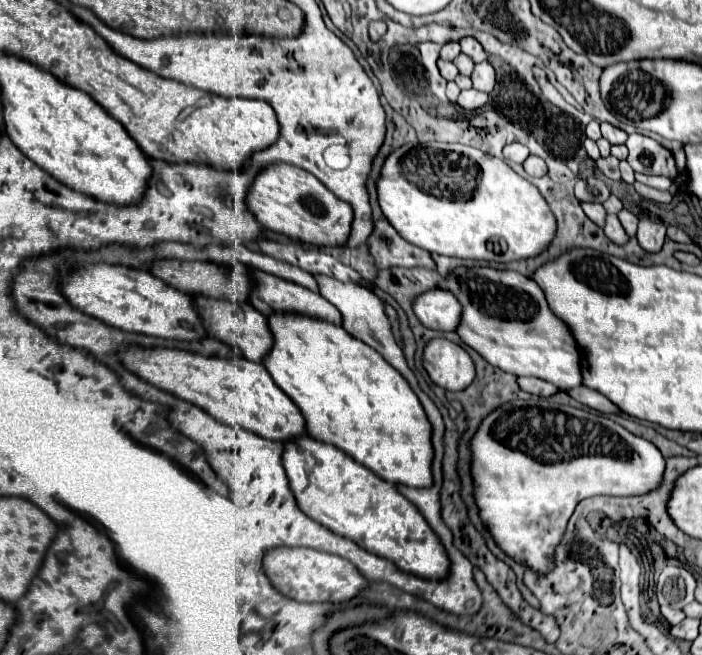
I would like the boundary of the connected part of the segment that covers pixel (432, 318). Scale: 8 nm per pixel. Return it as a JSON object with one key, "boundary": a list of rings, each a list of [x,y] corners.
{"boundary":[[[437,288],[427,294],[421,294],[421,298],[415,298],[413,310],[423,322],[423,326],[431,330],[455,332],[461,322],[463,306],[453,292]]]}

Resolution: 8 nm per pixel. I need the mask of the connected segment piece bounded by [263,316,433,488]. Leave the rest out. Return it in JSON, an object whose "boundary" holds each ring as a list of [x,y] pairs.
{"boundary":[[[269,318],[269,326],[275,334],[275,346],[263,364],[271,372],[275,384],[301,408],[311,438],[337,446],[391,484],[417,488],[433,486],[431,424],[409,382],[385,362],[381,354],[347,334],[341,326],[319,322],[317,318]]]}

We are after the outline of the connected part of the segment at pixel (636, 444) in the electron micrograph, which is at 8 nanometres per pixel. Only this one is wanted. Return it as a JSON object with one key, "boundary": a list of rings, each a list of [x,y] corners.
{"boundary":[[[531,398],[531,400],[515,400],[515,402],[507,402],[503,404],[499,410],[495,410],[493,414],[489,414],[477,434],[473,436],[471,440],[471,452],[473,452],[473,464],[471,464],[471,472],[473,472],[473,480],[475,480],[475,500],[477,500],[477,506],[481,510],[481,520],[483,524],[487,526],[487,530],[493,534],[497,546],[509,554],[515,562],[519,564],[525,564],[537,572],[547,572],[551,570],[553,562],[551,562],[551,554],[555,550],[555,546],[561,542],[563,538],[563,532],[565,532],[565,526],[567,526],[567,520],[569,516],[573,514],[575,506],[583,500],[583,498],[589,498],[589,496],[599,496],[599,494],[607,494],[607,496],[641,496],[641,494],[647,494],[651,490],[655,490],[661,480],[663,480],[663,472],[665,472],[665,458],[663,454],[659,452],[659,448],[655,444],[651,444],[649,440],[645,438],[639,438],[635,434],[631,434],[629,430],[625,430],[623,426],[619,426],[617,422],[601,416],[601,414],[595,414],[595,412],[589,412],[589,410],[579,410],[579,408],[573,408],[573,406],[563,406],[563,404],[557,404],[557,402],[551,402],[549,398]]]}

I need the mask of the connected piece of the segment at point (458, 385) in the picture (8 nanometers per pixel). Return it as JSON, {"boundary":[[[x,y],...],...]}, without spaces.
{"boundary":[[[435,338],[425,346],[423,366],[431,380],[445,390],[463,390],[475,378],[471,356],[447,338]]]}

